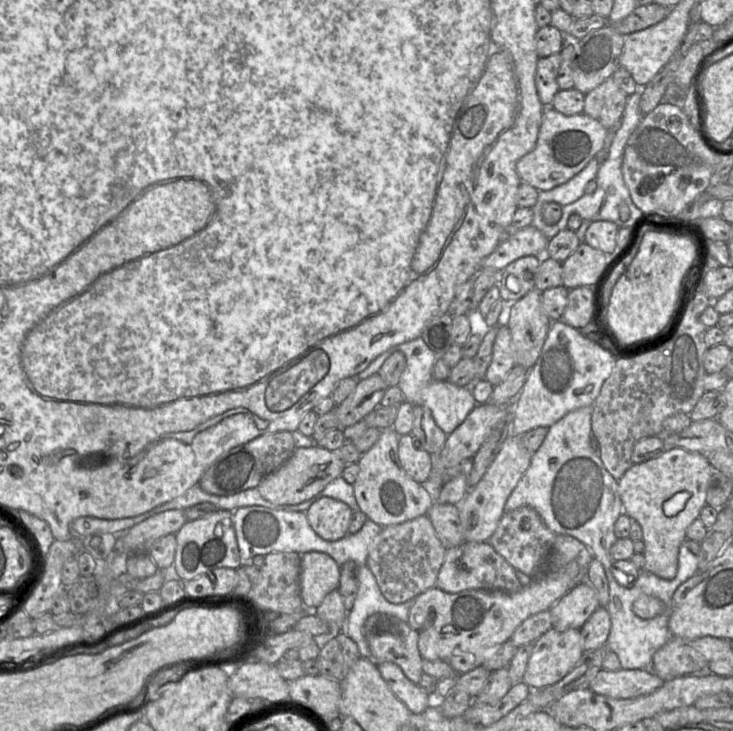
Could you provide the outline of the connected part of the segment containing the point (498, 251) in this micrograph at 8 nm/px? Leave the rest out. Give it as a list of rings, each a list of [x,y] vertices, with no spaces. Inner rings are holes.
[[[535,226],[519,229],[515,235],[500,242],[481,263],[481,269],[502,271],[513,261],[529,255],[545,256],[549,239]]]

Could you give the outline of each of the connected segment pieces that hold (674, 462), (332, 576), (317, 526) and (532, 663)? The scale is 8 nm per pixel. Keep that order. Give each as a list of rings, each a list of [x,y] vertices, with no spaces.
[[[667,447],[659,457],[633,464],[618,480],[623,513],[637,521],[642,528],[644,570],[667,580],[676,576],[679,548],[687,540],[688,527],[699,518],[702,508],[707,505],[707,488],[714,470],[699,453],[680,447]]]
[[[306,552],[301,555],[301,598],[307,611],[314,611],[325,596],[337,590],[340,566],[328,554]]]
[[[321,497],[305,512],[311,528],[322,539],[336,541],[349,533],[353,510],[344,502]]]
[[[549,629],[533,643],[522,681],[531,689],[551,686],[563,679],[583,654],[580,629]]]

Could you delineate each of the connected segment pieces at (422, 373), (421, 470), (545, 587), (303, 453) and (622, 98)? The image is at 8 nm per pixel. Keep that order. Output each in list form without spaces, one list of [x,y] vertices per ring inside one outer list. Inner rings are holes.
[[[421,337],[390,348],[374,359],[366,369],[352,377],[356,377],[357,380],[364,380],[378,373],[384,361],[395,351],[402,352],[406,357],[406,366],[397,385],[403,393],[404,400],[413,406],[428,408],[436,425],[446,435],[452,433],[465,420],[477,403],[472,396],[470,387],[459,387],[448,380],[438,381],[433,378],[432,369],[439,357],[429,349]]]
[[[412,434],[400,435],[398,458],[406,474],[418,483],[426,483],[433,464],[433,455],[424,450]]]
[[[558,534],[555,536],[545,572],[514,593],[468,589],[447,593],[434,586],[415,598],[409,611],[408,625],[418,633],[418,650],[422,659],[445,661],[457,674],[466,673],[488,659],[497,647],[509,640],[515,629],[528,617],[549,610],[563,595],[587,579],[589,564],[594,558],[590,549],[576,538]]]
[[[318,445],[296,448],[290,458],[257,486],[260,495],[273,504],[300,504],[318,495],[332,480],[341,476],[345,467],[339,451]]]
[[[609,77],[585,95],[583,112],[598,120],[606,129],[617,131],[628,97],[629,95],[618,86],[613,77]]]

